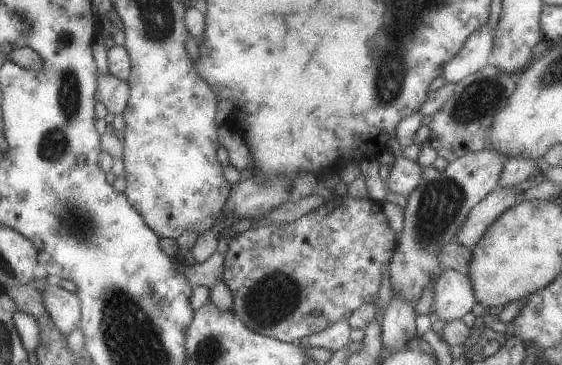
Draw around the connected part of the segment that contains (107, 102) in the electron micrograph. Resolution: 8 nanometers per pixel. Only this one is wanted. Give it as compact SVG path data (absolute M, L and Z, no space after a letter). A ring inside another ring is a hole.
M96 72L95 101L103 103L106 111L114 116L122 113L127 105L128 85L126 80L120 80L107 72Z

